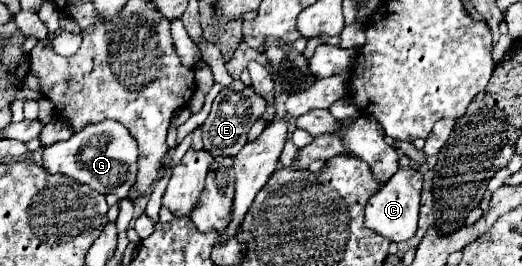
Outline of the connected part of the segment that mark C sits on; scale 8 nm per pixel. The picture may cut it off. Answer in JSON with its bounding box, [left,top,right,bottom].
[365,168,423,242]

